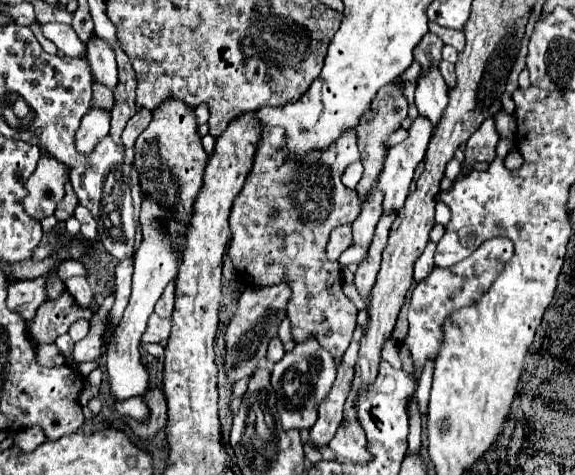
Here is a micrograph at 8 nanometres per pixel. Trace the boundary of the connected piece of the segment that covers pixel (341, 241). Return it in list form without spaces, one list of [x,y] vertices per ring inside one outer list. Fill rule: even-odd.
[[[340,225],[330,233],[328,245],[326,245],[326,255],[330,261],[336,261],[340,253],[344,253],[352,243],[352,229],[350,225]]]

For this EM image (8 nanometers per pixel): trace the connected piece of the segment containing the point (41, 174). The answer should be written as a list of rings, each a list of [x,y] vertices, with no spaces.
[[[42,155],[36,171],[26,181],[28,195],[24,197],[24,209],[30,217],[42,219],[54,213],[58,201],[64,197],[64,183],[70,169],[58,163],[54,157]]]

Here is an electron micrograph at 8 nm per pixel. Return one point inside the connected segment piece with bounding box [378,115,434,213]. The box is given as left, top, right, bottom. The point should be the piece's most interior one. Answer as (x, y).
(402, 159)

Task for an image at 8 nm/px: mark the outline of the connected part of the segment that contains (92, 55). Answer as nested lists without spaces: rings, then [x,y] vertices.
[[[94,33],[92,39],[86,43],[86,57],[90,61],[96,81],[112,89],[118,83],[118,71],[116,71],[116,59],[112,47]]]

